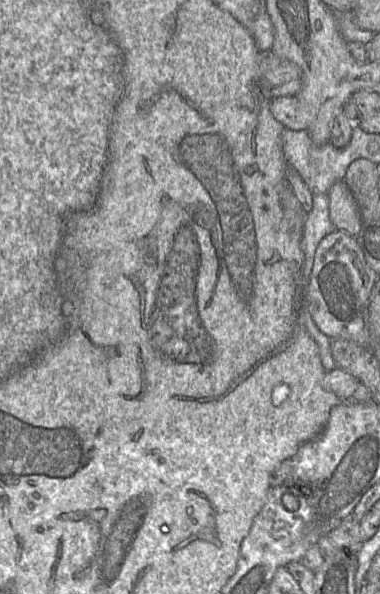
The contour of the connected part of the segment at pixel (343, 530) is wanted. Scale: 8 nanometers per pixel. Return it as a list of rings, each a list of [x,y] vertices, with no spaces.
[[[351,513],[339,526],[322,536],[317,544],[325,559],[326,556],[334,556],[339,551],[358,555],[363,543],[360,522]]]

